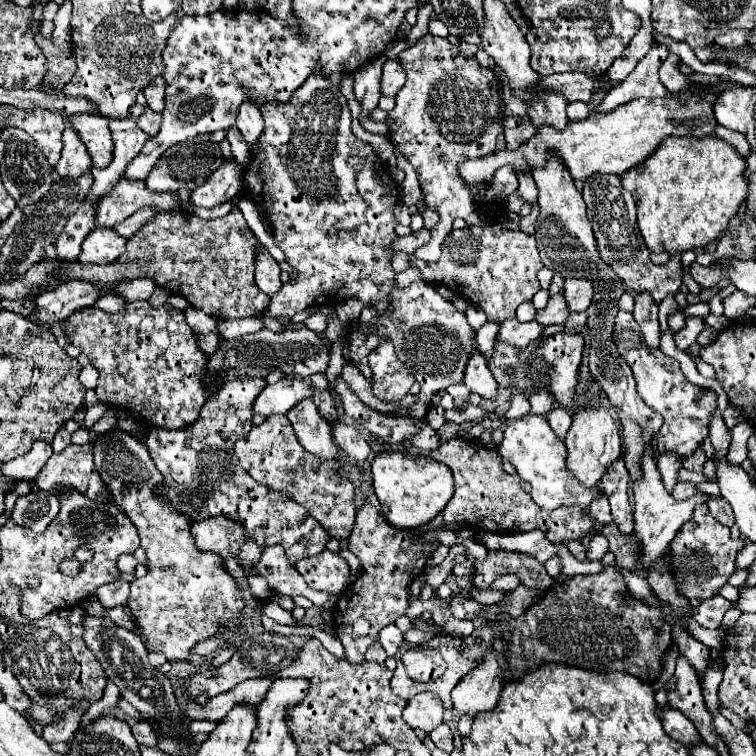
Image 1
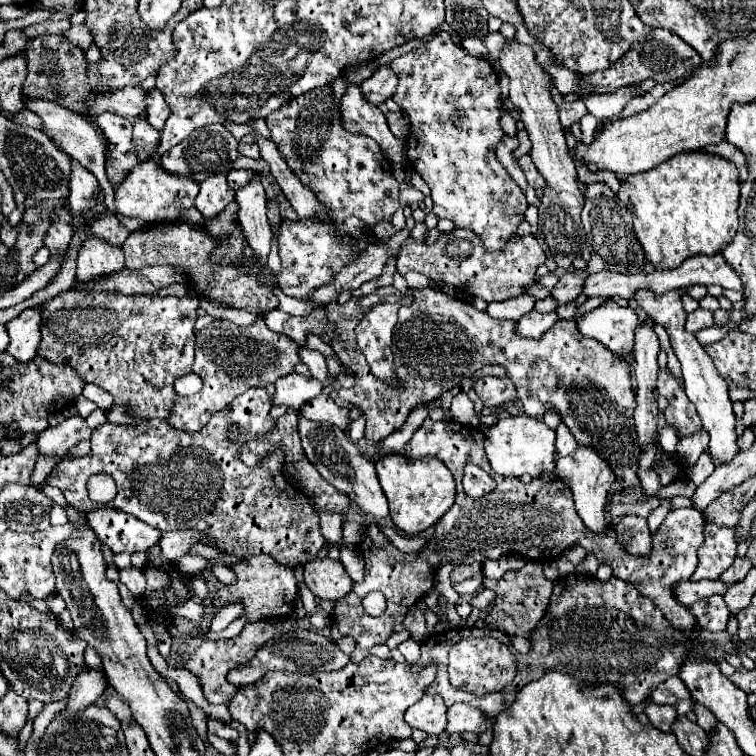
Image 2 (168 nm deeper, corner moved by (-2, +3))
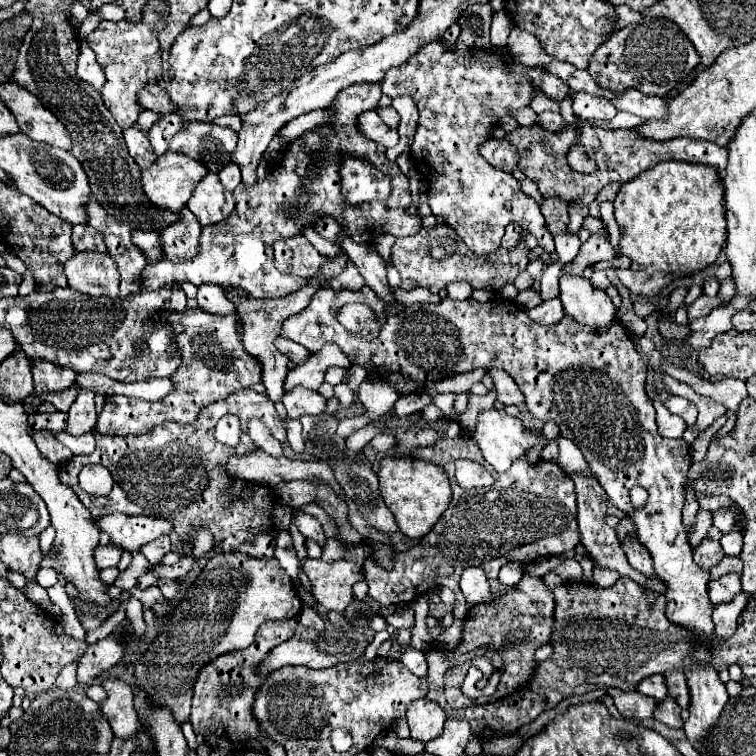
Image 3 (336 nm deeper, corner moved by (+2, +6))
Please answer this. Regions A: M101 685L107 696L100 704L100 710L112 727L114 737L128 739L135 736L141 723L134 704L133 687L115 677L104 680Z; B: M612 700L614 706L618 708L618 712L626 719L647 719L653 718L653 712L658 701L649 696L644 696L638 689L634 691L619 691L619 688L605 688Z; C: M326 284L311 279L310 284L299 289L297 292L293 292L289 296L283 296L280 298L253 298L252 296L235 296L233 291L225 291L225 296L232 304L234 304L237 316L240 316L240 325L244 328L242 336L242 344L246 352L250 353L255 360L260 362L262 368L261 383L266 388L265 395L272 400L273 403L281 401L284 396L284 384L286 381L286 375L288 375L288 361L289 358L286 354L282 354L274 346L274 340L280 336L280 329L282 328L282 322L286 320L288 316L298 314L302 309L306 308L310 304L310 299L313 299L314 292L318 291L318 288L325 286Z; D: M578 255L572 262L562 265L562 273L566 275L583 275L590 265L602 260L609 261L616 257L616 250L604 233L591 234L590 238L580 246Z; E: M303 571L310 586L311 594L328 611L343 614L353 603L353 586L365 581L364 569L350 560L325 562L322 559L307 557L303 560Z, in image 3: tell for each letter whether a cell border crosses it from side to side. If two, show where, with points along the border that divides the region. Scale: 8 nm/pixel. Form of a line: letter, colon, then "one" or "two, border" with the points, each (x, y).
A: one
B: one
C: one
D: one
E: one

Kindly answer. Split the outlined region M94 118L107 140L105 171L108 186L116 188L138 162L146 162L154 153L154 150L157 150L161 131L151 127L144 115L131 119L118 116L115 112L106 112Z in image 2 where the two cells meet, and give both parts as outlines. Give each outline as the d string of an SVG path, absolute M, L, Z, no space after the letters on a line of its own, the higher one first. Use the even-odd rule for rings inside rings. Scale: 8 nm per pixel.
M115 112L94 117L107 140L105 171L108 186L116 188L139 162L133 142L133 120Z
M145 116L133 118L133 142L135 150L138 153L139 162L146 162L150 156L157 150L160 142L160 132L150 126L150 122Z

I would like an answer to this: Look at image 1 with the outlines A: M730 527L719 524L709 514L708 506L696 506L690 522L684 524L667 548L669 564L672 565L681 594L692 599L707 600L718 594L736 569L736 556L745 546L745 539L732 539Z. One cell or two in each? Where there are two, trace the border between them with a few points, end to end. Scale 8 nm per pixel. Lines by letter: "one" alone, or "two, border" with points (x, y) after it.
A: one

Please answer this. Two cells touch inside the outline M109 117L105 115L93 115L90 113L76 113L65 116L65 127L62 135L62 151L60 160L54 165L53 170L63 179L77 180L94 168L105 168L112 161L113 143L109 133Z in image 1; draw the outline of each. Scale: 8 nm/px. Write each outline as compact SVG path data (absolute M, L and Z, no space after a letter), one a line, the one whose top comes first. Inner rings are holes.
M90 113L70 114L64 118L64 123L84 143L94 168L105 168L112 161L113 143L108 129L109 119L105 115Z
M68 126L64 129L62 143L60 160L53 167L56 174L61 179L77 180L89 173L93 167L91 158L80 137Z

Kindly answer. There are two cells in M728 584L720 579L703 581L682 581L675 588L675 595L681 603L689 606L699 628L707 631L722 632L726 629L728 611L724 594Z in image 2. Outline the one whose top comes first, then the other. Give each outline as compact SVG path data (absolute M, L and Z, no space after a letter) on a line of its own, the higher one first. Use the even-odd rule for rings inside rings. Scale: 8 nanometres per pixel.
M708 579L703 581L682 581L675 588L675 595L681 603L691 606L702 599L710 596L722 595L727 591L728 584L720 579Z
M722 595L710 596L689 606L691 615L695 617L699 628L707 631L722 632L726 629L728 611L726 611L726 600Z

